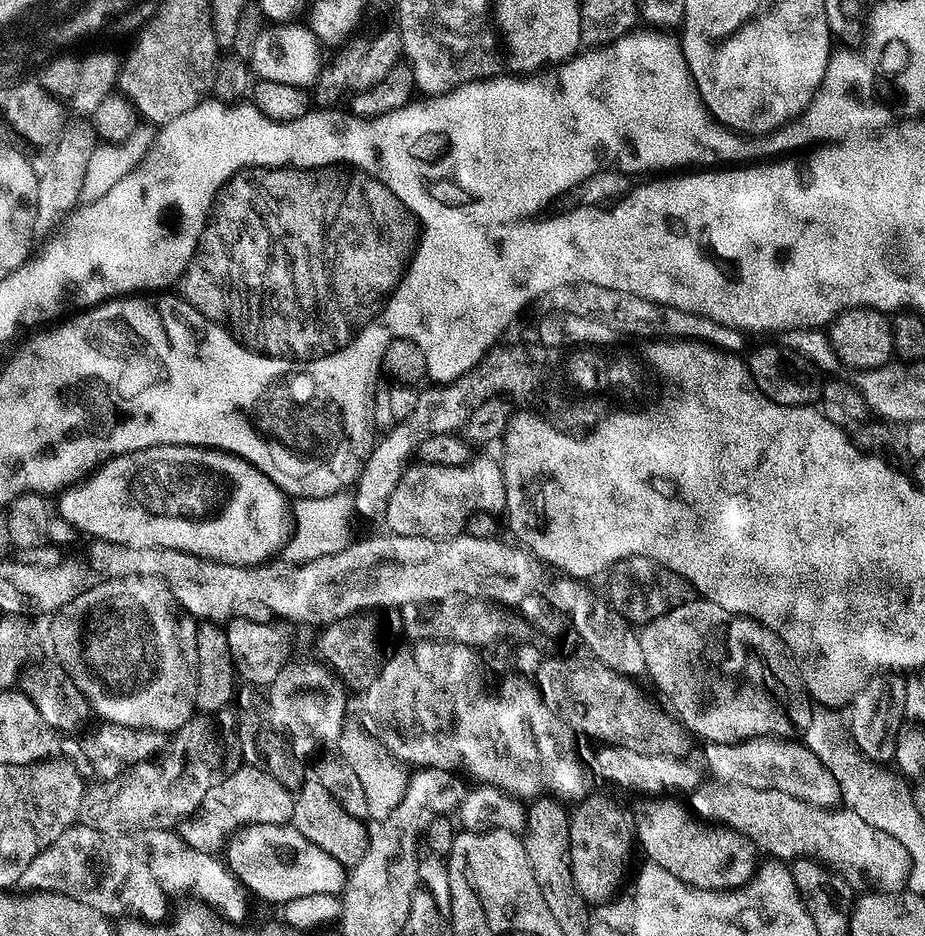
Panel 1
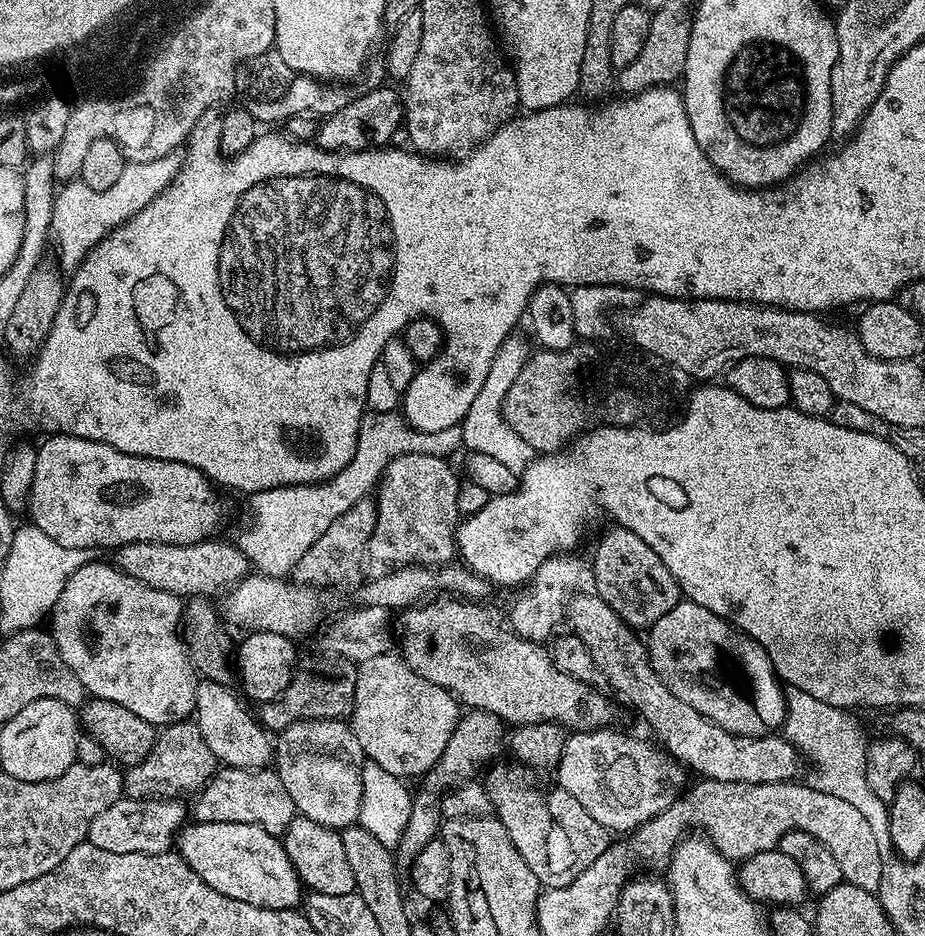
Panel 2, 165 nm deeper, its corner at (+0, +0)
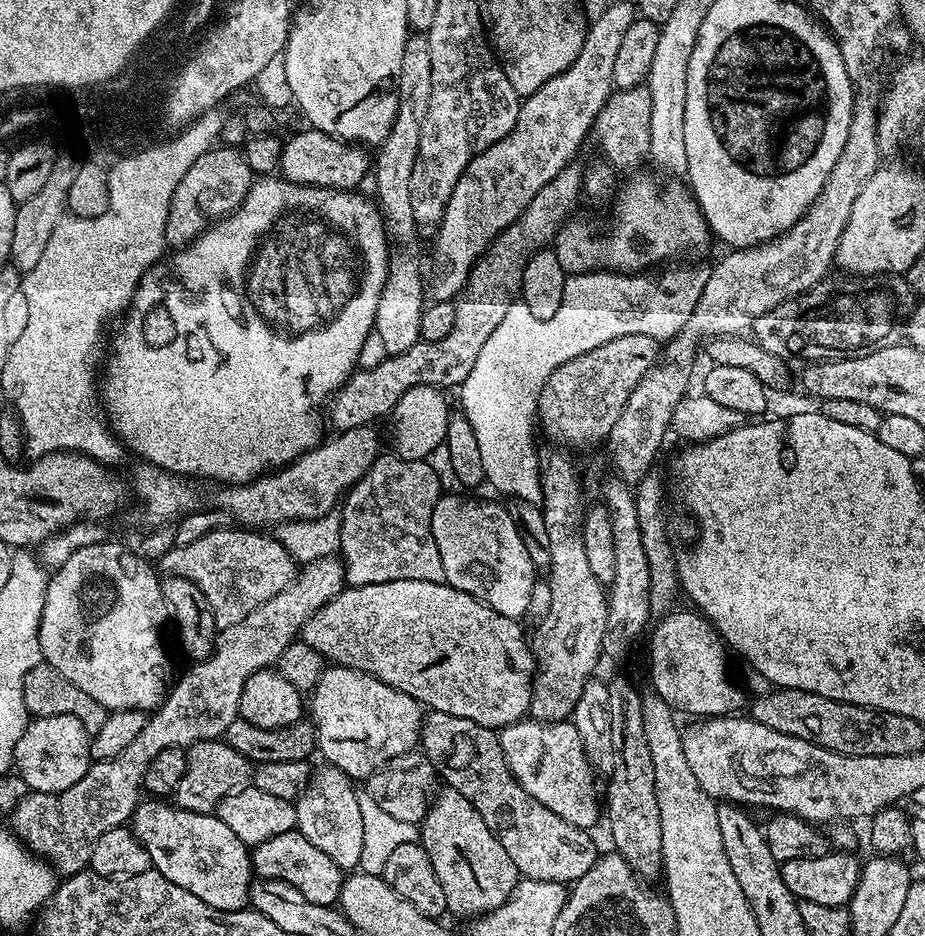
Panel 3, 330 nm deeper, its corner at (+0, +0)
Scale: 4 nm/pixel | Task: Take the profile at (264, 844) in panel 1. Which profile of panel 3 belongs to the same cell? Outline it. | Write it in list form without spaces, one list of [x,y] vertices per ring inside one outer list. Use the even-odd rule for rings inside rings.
[[[144,798],[132,811],[130,827],[146,854],[150,854],[152,868],[170,878],[174,886],[190,890],[194,898],[202,898],[202,902],[206,902],[206,906],[214,906],[214,910],[239,912],[249,907],[254,887],[252,854],[249,845],[243,844],[238,834],[234,834],[234,830],[230,830],[230,826],[226,826],[226,822],[222,822],[219,816],[182,810],[175,803],[160,798]]]

